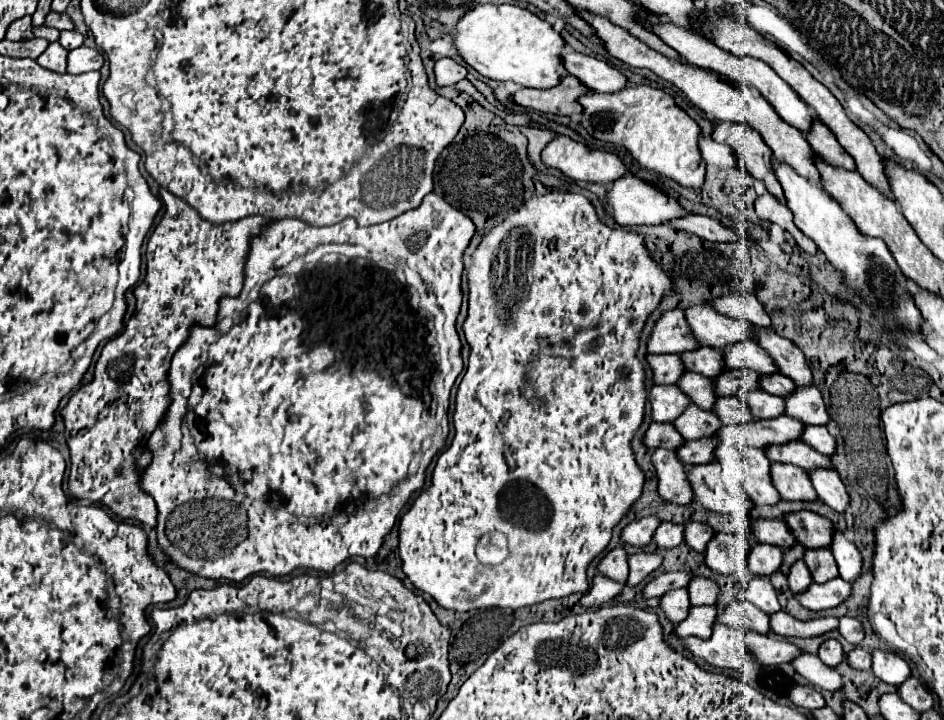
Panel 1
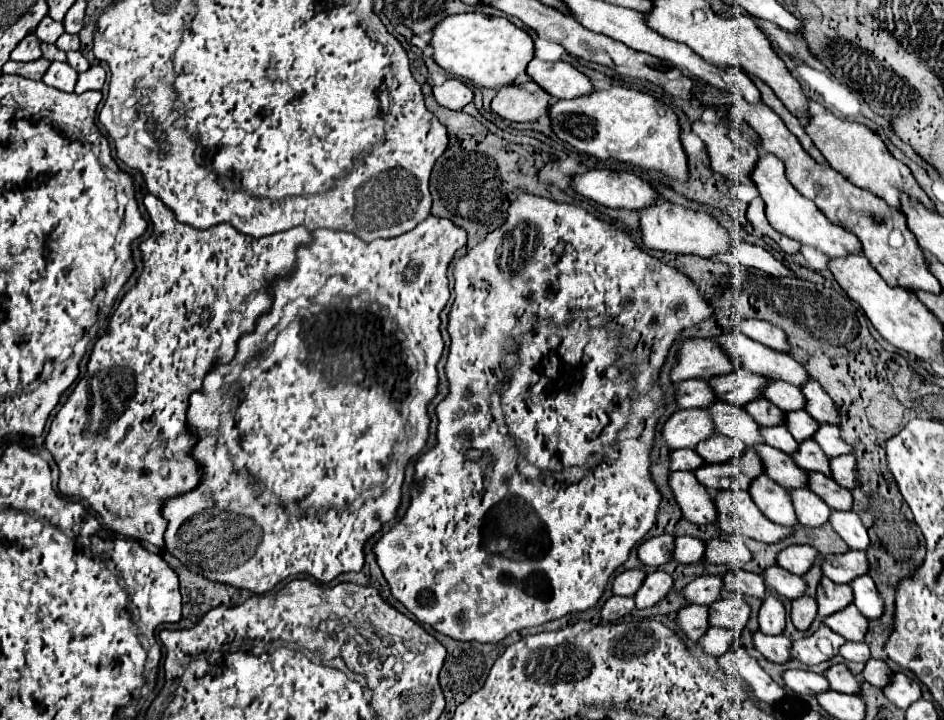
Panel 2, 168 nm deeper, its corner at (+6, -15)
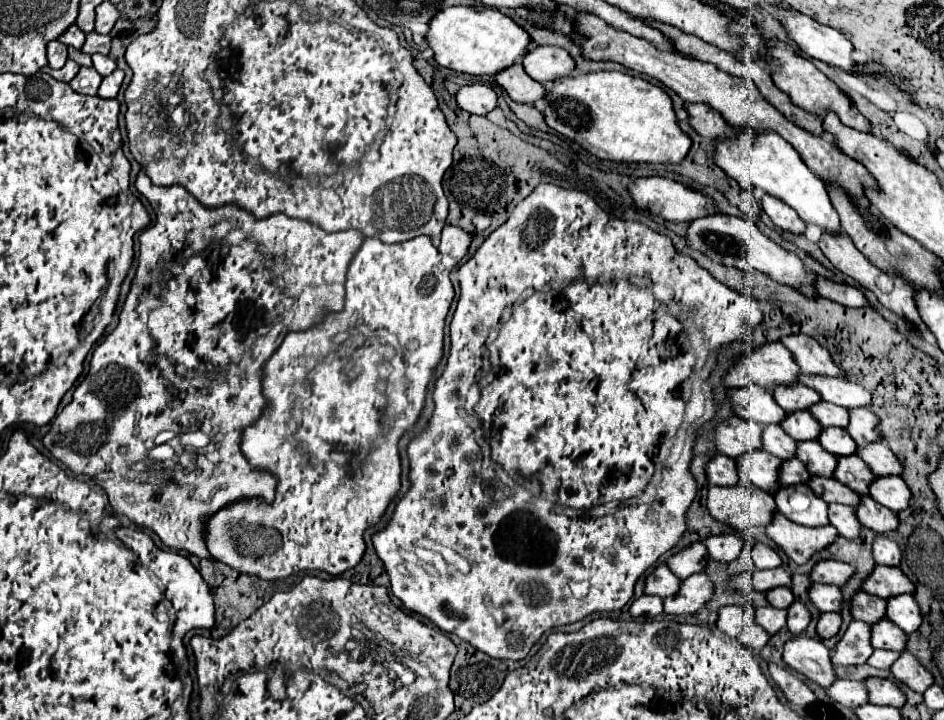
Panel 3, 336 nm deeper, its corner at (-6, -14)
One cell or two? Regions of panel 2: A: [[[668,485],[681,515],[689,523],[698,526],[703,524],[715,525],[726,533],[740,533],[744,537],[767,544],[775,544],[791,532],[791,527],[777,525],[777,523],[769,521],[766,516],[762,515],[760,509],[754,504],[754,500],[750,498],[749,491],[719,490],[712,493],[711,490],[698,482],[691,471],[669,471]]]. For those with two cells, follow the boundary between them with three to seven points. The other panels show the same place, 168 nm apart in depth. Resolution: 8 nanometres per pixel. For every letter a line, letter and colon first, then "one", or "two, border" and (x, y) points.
A: two, border (714, 493), (712, 496), (716, 512), (714, 524)

